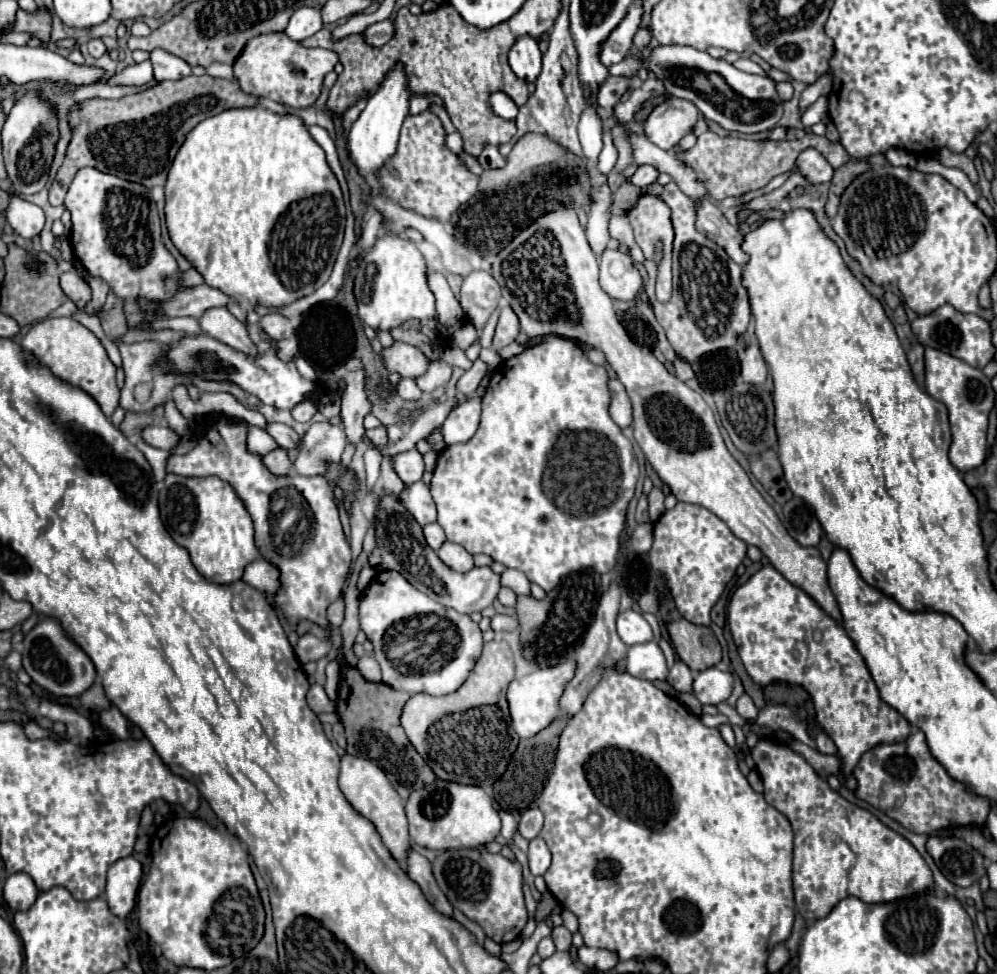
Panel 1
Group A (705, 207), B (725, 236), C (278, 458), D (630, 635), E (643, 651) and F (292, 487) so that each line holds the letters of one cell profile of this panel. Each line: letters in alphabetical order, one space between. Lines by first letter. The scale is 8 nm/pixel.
A B
C
D
E
F

